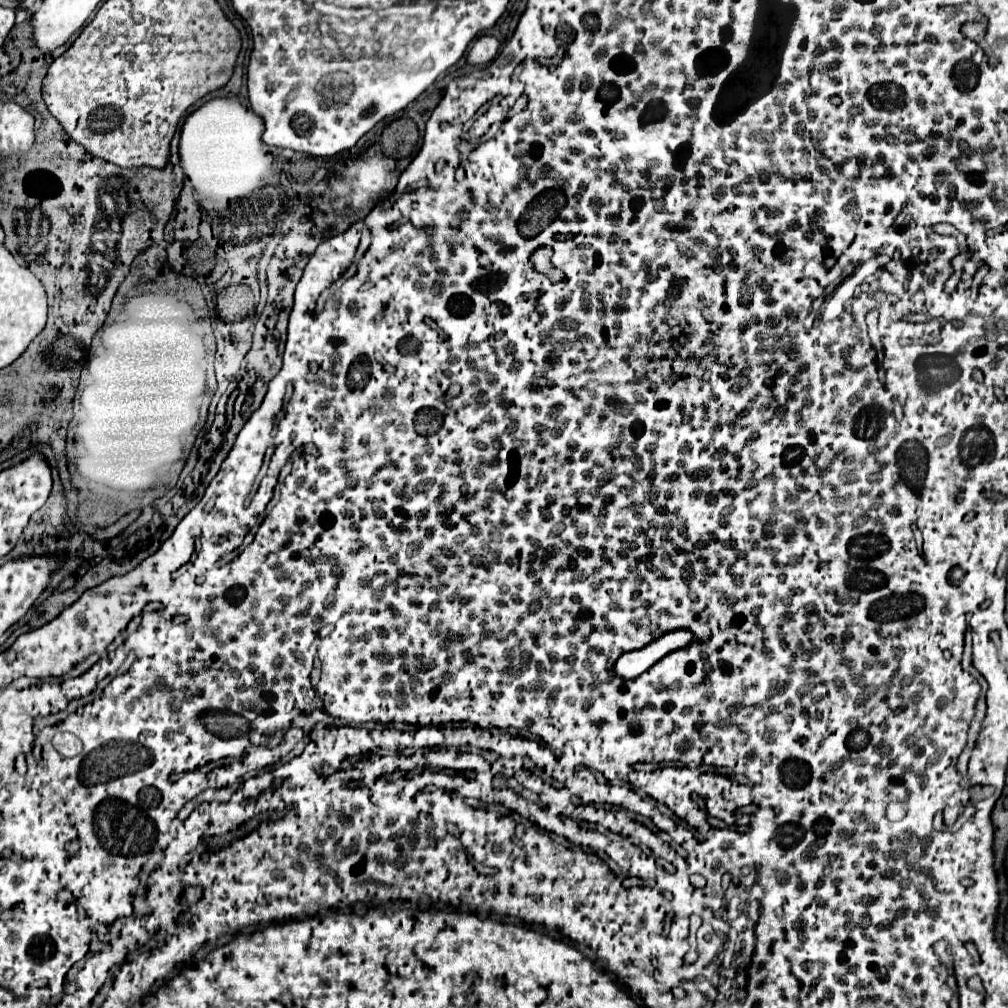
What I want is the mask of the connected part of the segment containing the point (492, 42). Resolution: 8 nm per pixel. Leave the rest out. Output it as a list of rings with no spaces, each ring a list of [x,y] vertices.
[[[485,33],[473,41],[467,53],[467,61],[473,65],[487,65],[495,59],[497,51],[499,51],[499,41],[491,33]]]

